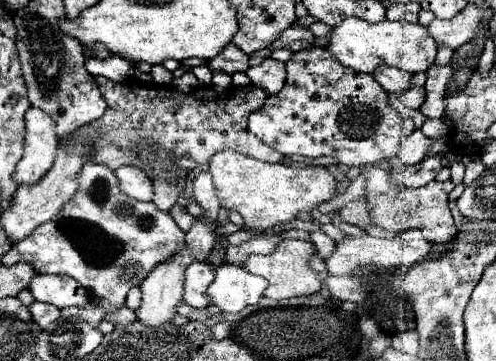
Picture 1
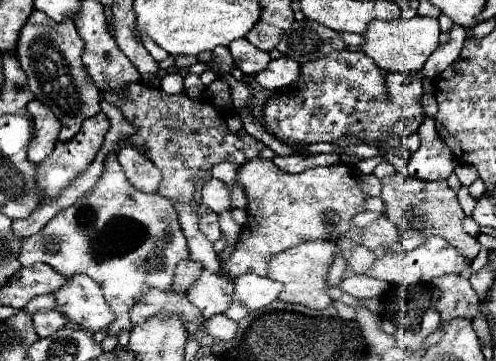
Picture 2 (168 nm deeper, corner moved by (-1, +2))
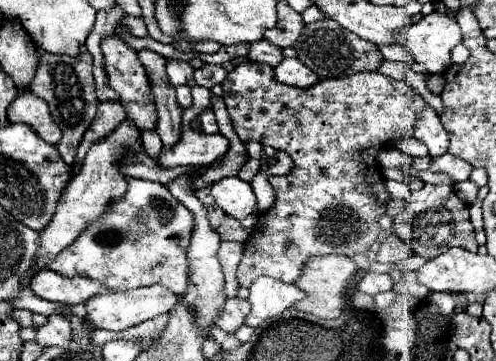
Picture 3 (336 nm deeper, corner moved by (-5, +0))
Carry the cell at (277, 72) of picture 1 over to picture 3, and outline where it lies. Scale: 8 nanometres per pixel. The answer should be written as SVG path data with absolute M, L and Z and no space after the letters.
M284 59L274 71L280 83L300 87L300 89L308 89L320 81L318 75L312 69L308 69L300 59Z

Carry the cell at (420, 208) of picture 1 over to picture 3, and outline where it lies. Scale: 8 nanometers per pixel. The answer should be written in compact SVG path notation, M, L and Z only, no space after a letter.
M424 185L420 191L412 193L408 205L400 217L394 219L394 231L410 249L428 259L430 251L444 251L450 247L464 247L468 251L478 251L474 239L474 229L468 215L468 205L460 201L450 185Z

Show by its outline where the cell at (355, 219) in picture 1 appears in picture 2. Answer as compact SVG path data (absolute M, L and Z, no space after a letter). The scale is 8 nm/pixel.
M380 215L374 225L364 227L362 235L364 235L364 245L368 249L376 249L380 245L390 245L400 239L398 229L392 225L392 221L386 215Z

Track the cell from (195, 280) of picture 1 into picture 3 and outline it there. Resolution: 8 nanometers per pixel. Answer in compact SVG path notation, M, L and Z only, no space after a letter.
M234 297L234 299L224 303L222 317L218 317L218 327L226 333L234 333L236 329L240 329L244 325L244 319L246 319L248 313L250 313L248 301Z

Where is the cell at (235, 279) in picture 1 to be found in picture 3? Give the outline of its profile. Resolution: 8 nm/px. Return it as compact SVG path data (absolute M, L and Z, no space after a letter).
M258 277L250 285L248 301L252 305L252 313L250 317L246 317L246 325L258 327L262 321L272 319L294 307L294 303L304 297L306 293L300 291L296 285L282 283L274 277Z

